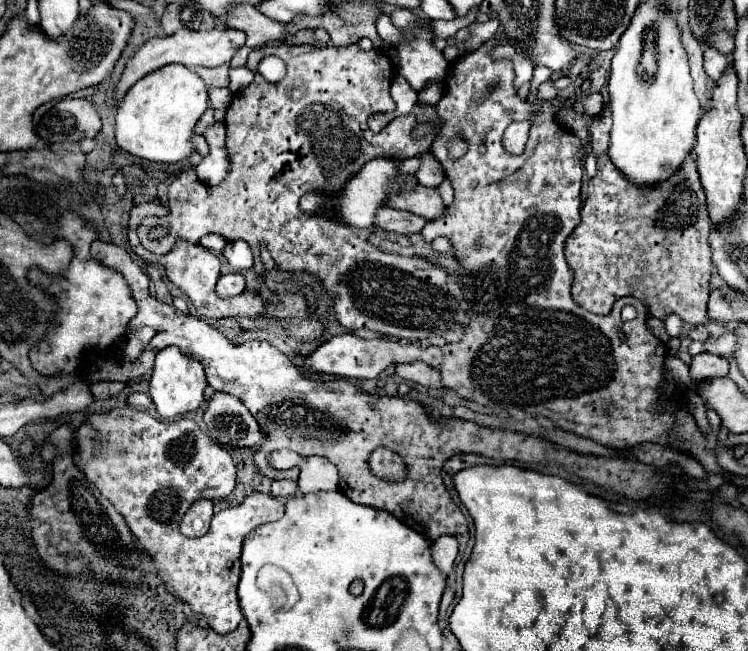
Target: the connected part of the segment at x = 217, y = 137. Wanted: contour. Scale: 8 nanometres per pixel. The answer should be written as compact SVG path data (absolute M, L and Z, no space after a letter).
M215 124L213 128L209 128L205 134L207 144L209 144L209 156L203 158L203 162L195 168L197 178L207 184L207 186L215 186L221 184L227 176L229 176L229 152L227 152L227 136L225 136L225 124Z

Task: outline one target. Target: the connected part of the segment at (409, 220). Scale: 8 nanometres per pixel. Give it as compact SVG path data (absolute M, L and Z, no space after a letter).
M383 206L377 212L375 226L383 228L383 230L393 230L393 232L399 232L399 234L415 234L425 226L425 220L417 214L407 212L407 210Z

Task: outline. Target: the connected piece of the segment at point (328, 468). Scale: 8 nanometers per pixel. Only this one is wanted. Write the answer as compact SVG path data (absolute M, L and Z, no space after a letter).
M311 456L311 458L305 458L297 484L303 494L319 492L319 490L337 490L339 474L337 474L337 468L327 458Z

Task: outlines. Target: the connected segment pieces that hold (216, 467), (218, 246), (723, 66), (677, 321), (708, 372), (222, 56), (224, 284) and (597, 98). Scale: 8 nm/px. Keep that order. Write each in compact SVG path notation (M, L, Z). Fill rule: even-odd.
M115 408L111 412L89 414L87 420L73 432L73 442L77 444L75 450L75 464L79 470L113 502L113 506L123 514L127 526L131 528L133 536L147 548L151 554L157 574L165 582L167 592L177 596L179 600L187 602L193 612L207 616L207 624L219 632L227 634L237 628L243 620L239 600L237 600L237 582L241 572L241 546L249 532L257 530L267 522L275 522L285 514L285 504L281 500L253 492L243 502L230 507L213 516L211 528L201 538L187 538L179 532L179 520L189 510L195 500L201 498L221 498L229 496L235 488L235 464L231 454L213 442L193 420L179 418L179 420L155 420L147 412L135 408Z
M207 234L205 238L199 240L199 244L201 244L203 248L211 250L211 252L221 252L227 242L225 242L225 238L221 238L221 236L217 236L217 234Z
M713 48L705 50L705 74L709 78L713 78L717 82L721 78L723 70L727 70L727 66L729 66L729 56L725 56Z
M671 314L671 316L665 320L665 329L670 337L680 337L682 328L683 322L681 322L681 318L677 318L675 314Z
M709 352L697 354L697 356L693 356L693 362L689 364L691 384L711 380L711 378L717 378L717 376L727 376L727 370L729 370L727 358L715 356L715 354L709 354Z
M177 30L177 34L171 36L163 36L163 38L149 38L149 42L145 42L145 46L141 46L141 50L135 52L135 56L127 62L123 76L119 78L117 86L115 86L115 100L117 104L121 102L121 98L127 94L127 90L141 78L145 78L147 74L167 66L167 64L183 64L187 68L195 68L195 66L203 66L203 68L217 68L221 64L227 64L239 46L245 44L245 34L241 30L209 30L209 32L195 32L195 30Z
M239 272L225 274L217 282L217 294L219 298L233 298L245 290L245 278Z
M589 94L585 96L585 114L595 116L604 109L604 99L601 94Z

